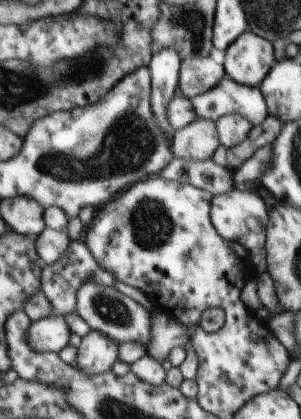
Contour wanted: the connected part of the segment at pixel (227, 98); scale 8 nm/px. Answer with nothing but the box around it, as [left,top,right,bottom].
[190,76,268,126]

